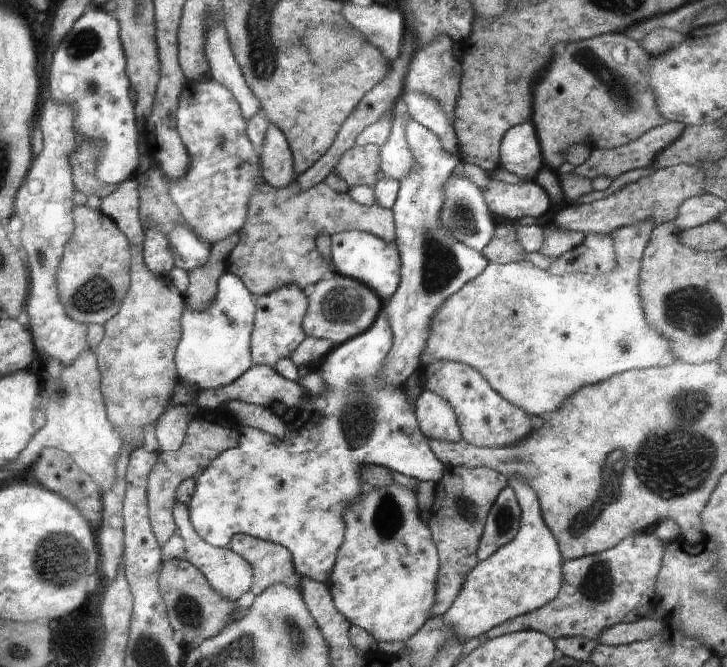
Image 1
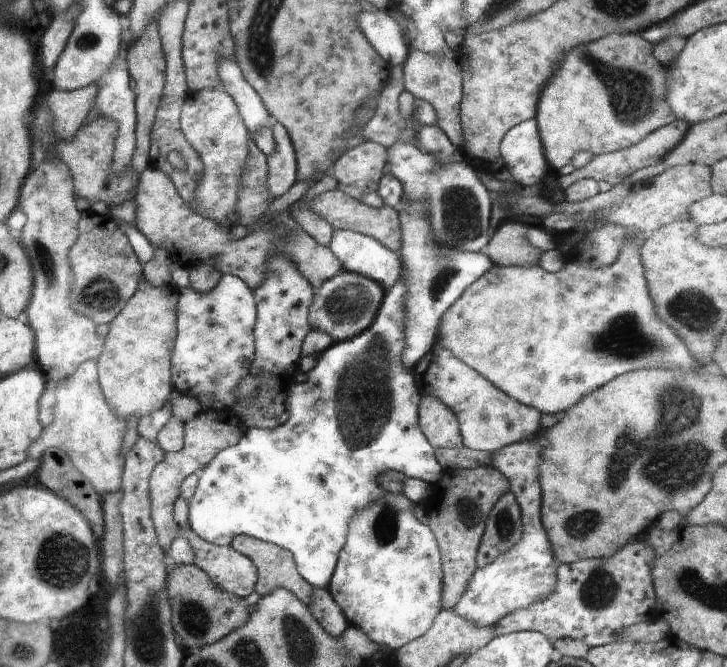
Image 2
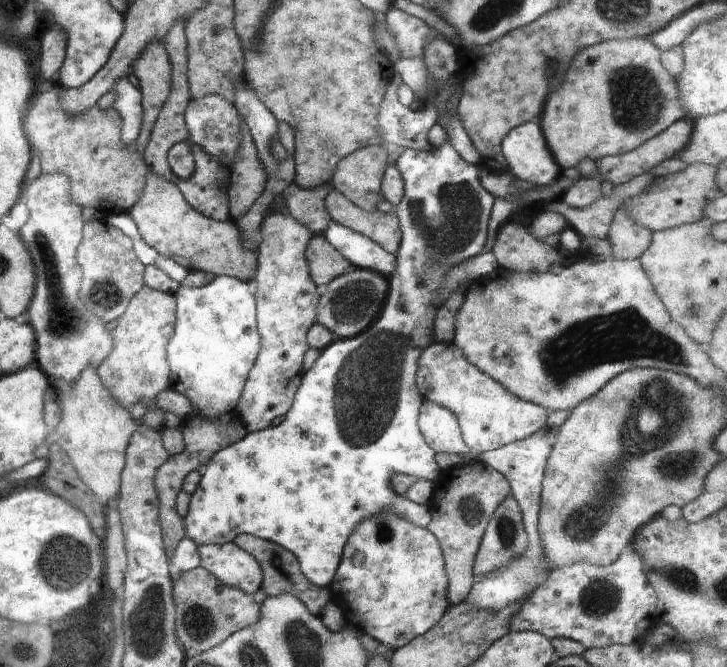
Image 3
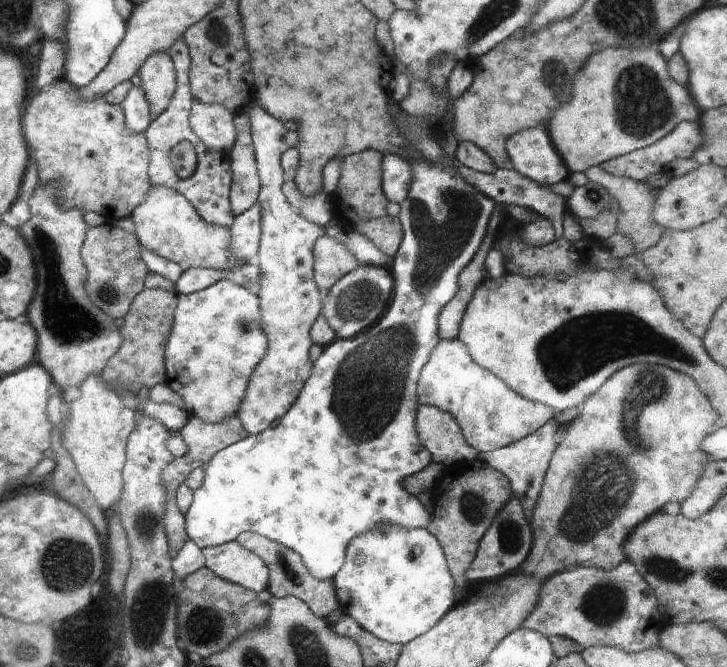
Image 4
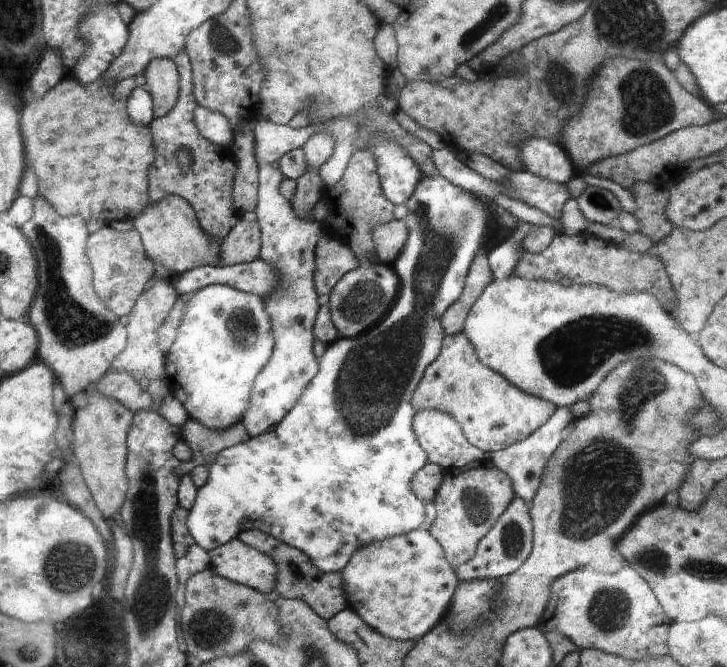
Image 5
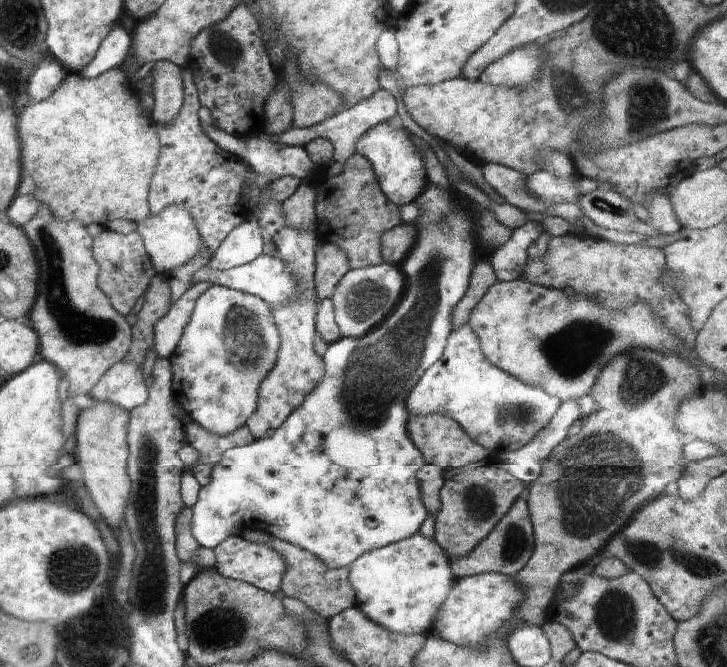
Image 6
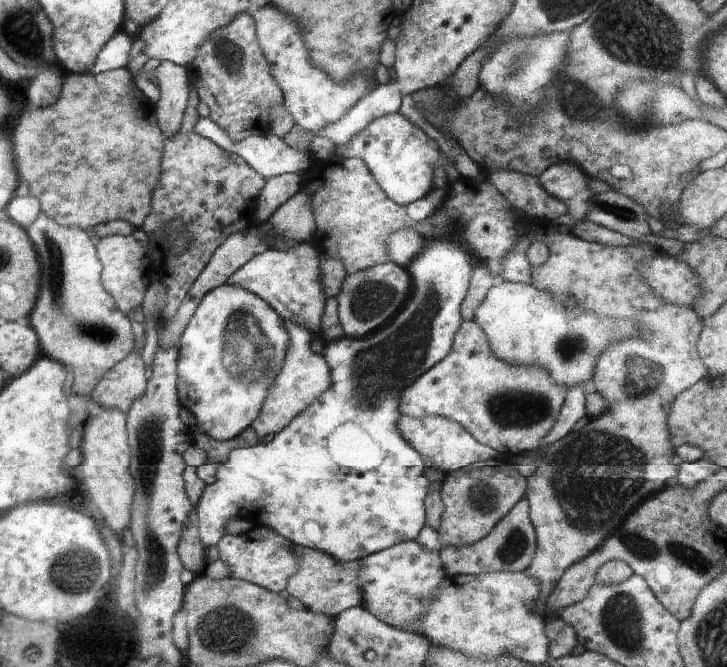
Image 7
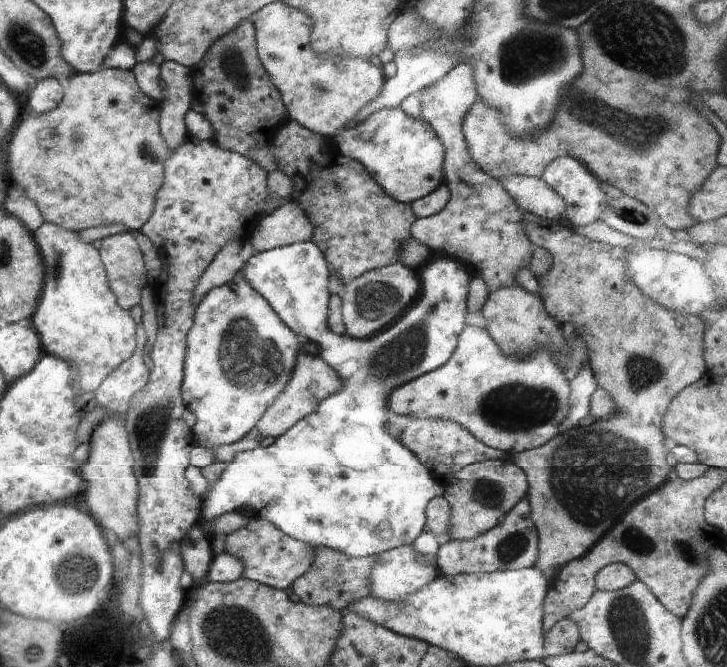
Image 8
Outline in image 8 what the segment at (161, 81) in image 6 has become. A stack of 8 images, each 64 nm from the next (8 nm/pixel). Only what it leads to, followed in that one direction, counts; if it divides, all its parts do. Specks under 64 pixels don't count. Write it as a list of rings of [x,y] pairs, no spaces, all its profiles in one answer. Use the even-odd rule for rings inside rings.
[[[164,61],[160,78],[166,82],[166,100],[161,101],[159,128],[170,152],[178,150],[189,137],[184,118],[197,91],[193,70],[178,62]]]

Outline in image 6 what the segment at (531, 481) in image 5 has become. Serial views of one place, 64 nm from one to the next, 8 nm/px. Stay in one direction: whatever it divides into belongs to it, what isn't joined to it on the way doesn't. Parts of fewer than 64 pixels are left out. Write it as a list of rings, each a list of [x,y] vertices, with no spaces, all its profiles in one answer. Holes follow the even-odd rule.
[[[578,398],[561,402],[554,418],[548,422],[548,426],[542,428],[528,444],[524,444],[524,446],[518,448],[518,450],[508,450],[508,452],[493,454],[492,460],[500,462],[514,478],[522,482],[522,486],[524,486],[525,489],[525,492],[520,496],[522,499],[527,500],[529,498],[528,490],[530,486],[536,482],[536,478],[540,476],[542,462],[545,462],[548,456],[550,456],[550,452],[568,437],[568,428],[570,428],[572,422],[578,420],[578,418],[582,418],[580,408],[578,408]]]

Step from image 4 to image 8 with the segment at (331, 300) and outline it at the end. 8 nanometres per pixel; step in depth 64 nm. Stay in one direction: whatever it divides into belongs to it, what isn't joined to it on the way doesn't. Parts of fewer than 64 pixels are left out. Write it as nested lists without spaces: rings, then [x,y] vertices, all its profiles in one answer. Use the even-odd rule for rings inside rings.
[[[400,262],[381,269],[369,270],[354,282],[343,285],[339,294],[342,302],[342,318],[347,334],[356,339],[365,339],[394,323],[414,301],[414,294],[420,290],[417,270]]]

